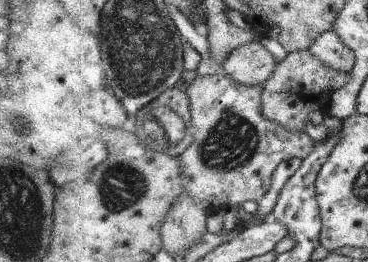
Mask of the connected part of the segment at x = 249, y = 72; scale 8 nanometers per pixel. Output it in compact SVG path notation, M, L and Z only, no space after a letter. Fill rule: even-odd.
M250 42L232 51L224 64L225 74L234 77L238 83L242 83L242 85L262 86L276 73L281 63L276 66L276 59L266 49L266 45L262 45L261 42Z

